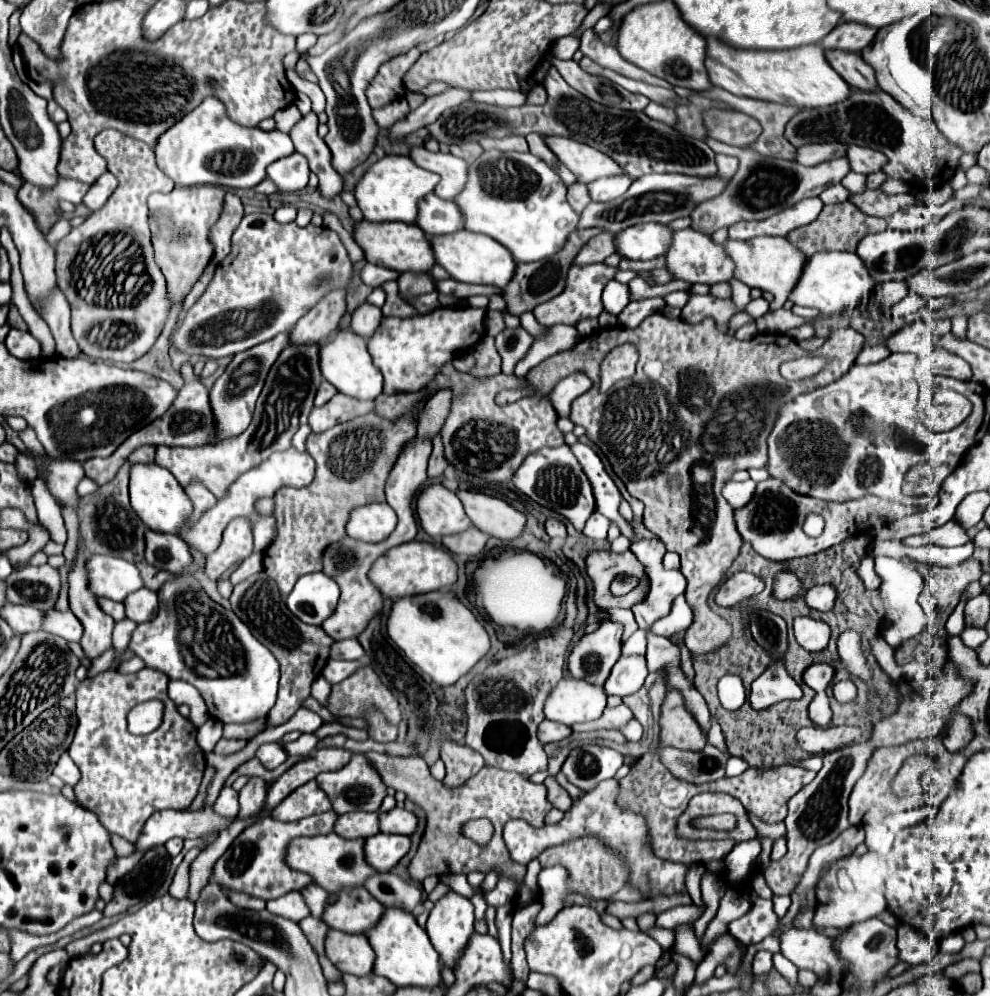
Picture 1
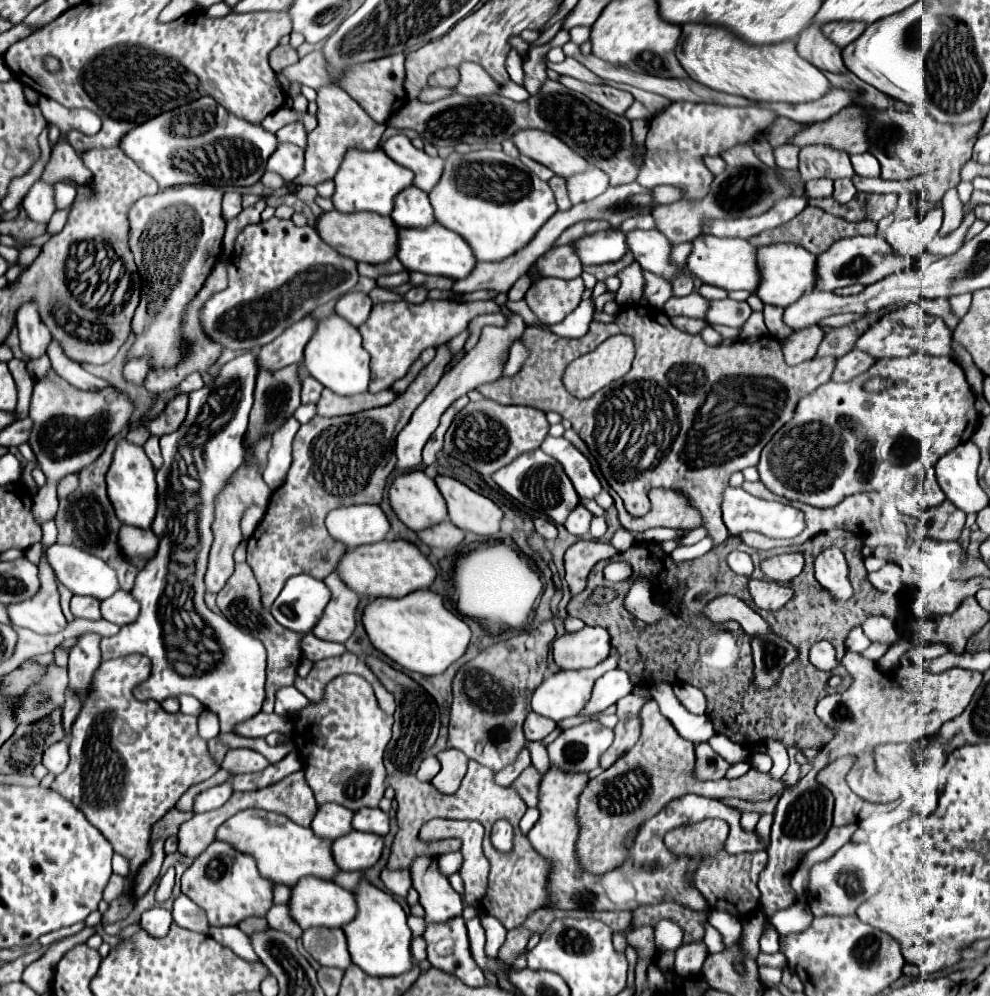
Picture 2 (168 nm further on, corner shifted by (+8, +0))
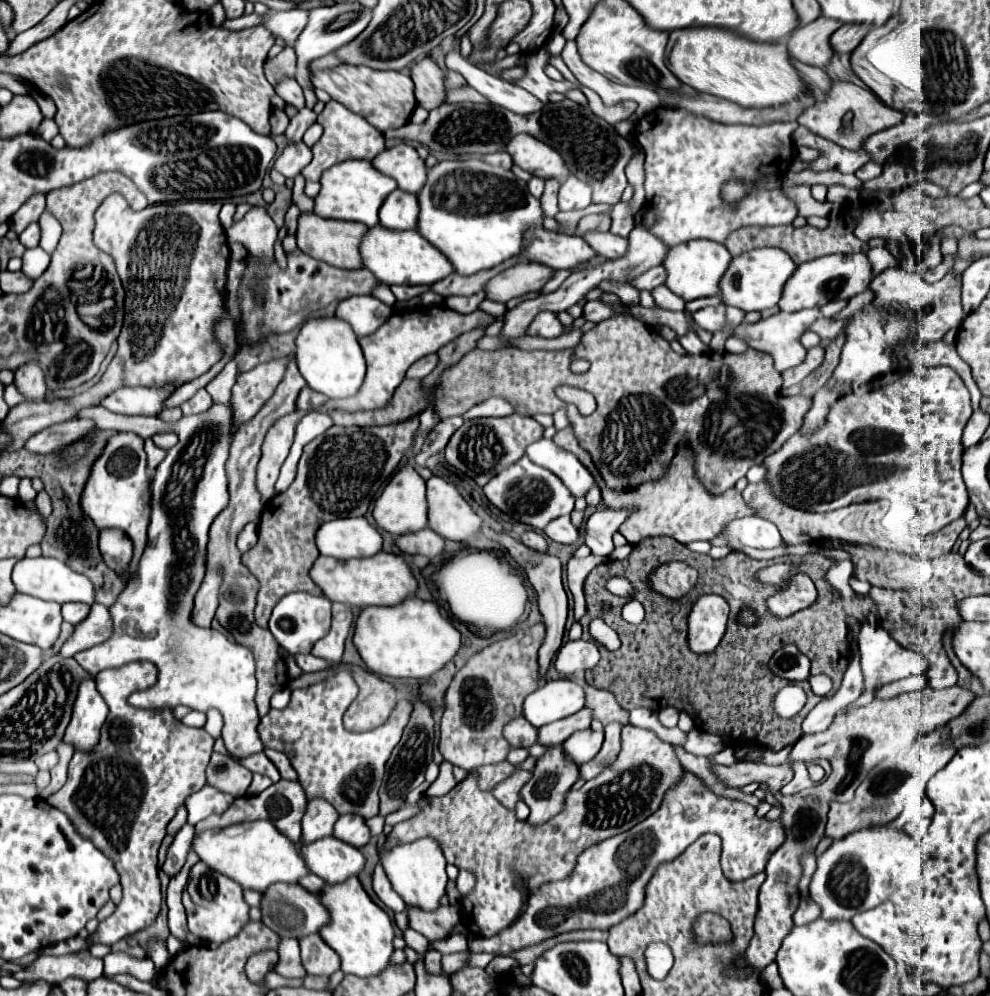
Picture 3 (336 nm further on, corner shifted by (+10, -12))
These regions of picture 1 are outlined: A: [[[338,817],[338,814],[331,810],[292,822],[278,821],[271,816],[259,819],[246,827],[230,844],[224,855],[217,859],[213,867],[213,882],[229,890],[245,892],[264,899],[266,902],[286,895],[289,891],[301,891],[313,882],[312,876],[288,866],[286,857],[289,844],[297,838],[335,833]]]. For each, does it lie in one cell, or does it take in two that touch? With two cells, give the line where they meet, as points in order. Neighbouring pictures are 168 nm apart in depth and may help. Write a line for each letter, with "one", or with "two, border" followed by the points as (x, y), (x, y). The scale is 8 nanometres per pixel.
A: one

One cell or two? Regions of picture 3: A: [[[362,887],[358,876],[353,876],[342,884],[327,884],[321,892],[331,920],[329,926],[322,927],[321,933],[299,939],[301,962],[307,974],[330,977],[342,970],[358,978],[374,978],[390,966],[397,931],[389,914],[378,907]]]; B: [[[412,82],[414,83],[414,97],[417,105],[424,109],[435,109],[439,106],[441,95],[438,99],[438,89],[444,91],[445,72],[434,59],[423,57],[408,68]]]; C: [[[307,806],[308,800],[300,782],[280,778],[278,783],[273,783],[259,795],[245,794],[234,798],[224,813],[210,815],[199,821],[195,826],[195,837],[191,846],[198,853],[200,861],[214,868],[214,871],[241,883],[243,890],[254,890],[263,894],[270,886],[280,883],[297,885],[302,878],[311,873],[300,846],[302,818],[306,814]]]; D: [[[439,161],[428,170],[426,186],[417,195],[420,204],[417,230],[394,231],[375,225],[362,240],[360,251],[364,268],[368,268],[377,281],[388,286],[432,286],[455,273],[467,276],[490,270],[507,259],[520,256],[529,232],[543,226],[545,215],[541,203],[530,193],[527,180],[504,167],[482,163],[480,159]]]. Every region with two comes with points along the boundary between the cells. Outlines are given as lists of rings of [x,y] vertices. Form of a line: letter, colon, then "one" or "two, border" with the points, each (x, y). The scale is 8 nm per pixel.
A: two, border (319, 933), (321, 938), (339, 957), (341, 969)
B: one
C: two, border (195, 834), (210, 829), (220, 829), (230, 824), (265, 819), (273, 823), (299, 845)
D: two, border (417, 229), (453, 264), (455, 272)

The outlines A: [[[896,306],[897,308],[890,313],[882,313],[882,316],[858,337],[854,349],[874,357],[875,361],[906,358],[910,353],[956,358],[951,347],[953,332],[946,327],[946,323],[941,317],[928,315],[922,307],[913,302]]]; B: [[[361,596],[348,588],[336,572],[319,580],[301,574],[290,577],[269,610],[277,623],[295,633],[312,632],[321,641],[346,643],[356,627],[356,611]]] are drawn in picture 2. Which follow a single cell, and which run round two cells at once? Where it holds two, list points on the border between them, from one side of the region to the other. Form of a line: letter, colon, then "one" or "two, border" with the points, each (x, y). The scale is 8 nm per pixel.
A: one
B: two, border (323, 580), (330, 591), (330, 597), (312, 631)

